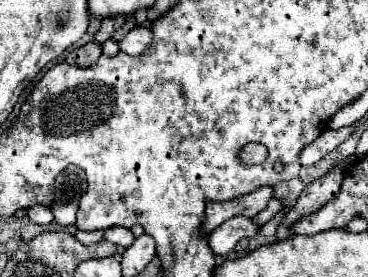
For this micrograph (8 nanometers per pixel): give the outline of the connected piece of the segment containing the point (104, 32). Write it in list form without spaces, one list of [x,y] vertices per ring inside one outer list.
[[[115,16],[115,18],[105,18],[103,22],[101,22],[101,28],[99,28],[99,32],[93,36],[93,42],[97,42],[97,44],[103,44],[105,40],[109,40],[109,38],[113,38],[113,34],[121,28],[125,24],[125,16]]]

